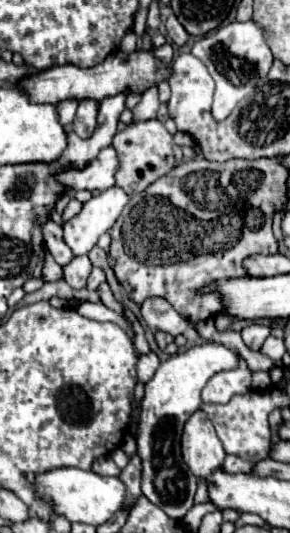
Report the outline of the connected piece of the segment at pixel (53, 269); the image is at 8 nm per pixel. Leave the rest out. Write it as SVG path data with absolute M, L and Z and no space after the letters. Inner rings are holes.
M46 252L46 266L44 266L44 280L46 282L54 282L54 280L60 280L62 278L62 268L54 262L54 258L50 258L50 252Z

